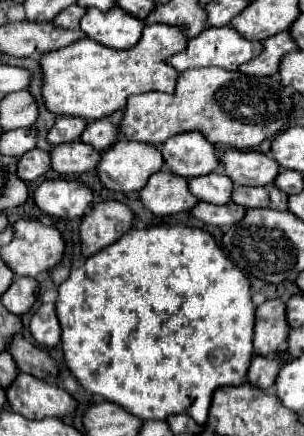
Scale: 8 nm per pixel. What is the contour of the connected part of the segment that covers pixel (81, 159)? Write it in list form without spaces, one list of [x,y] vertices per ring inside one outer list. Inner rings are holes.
[[[81,141],[55,145],[49,151],[49,155],[51,155],[51,169],[59,175],[91,171],[101,159],[99,151],[95,151],[91,145],[81,143]]]

